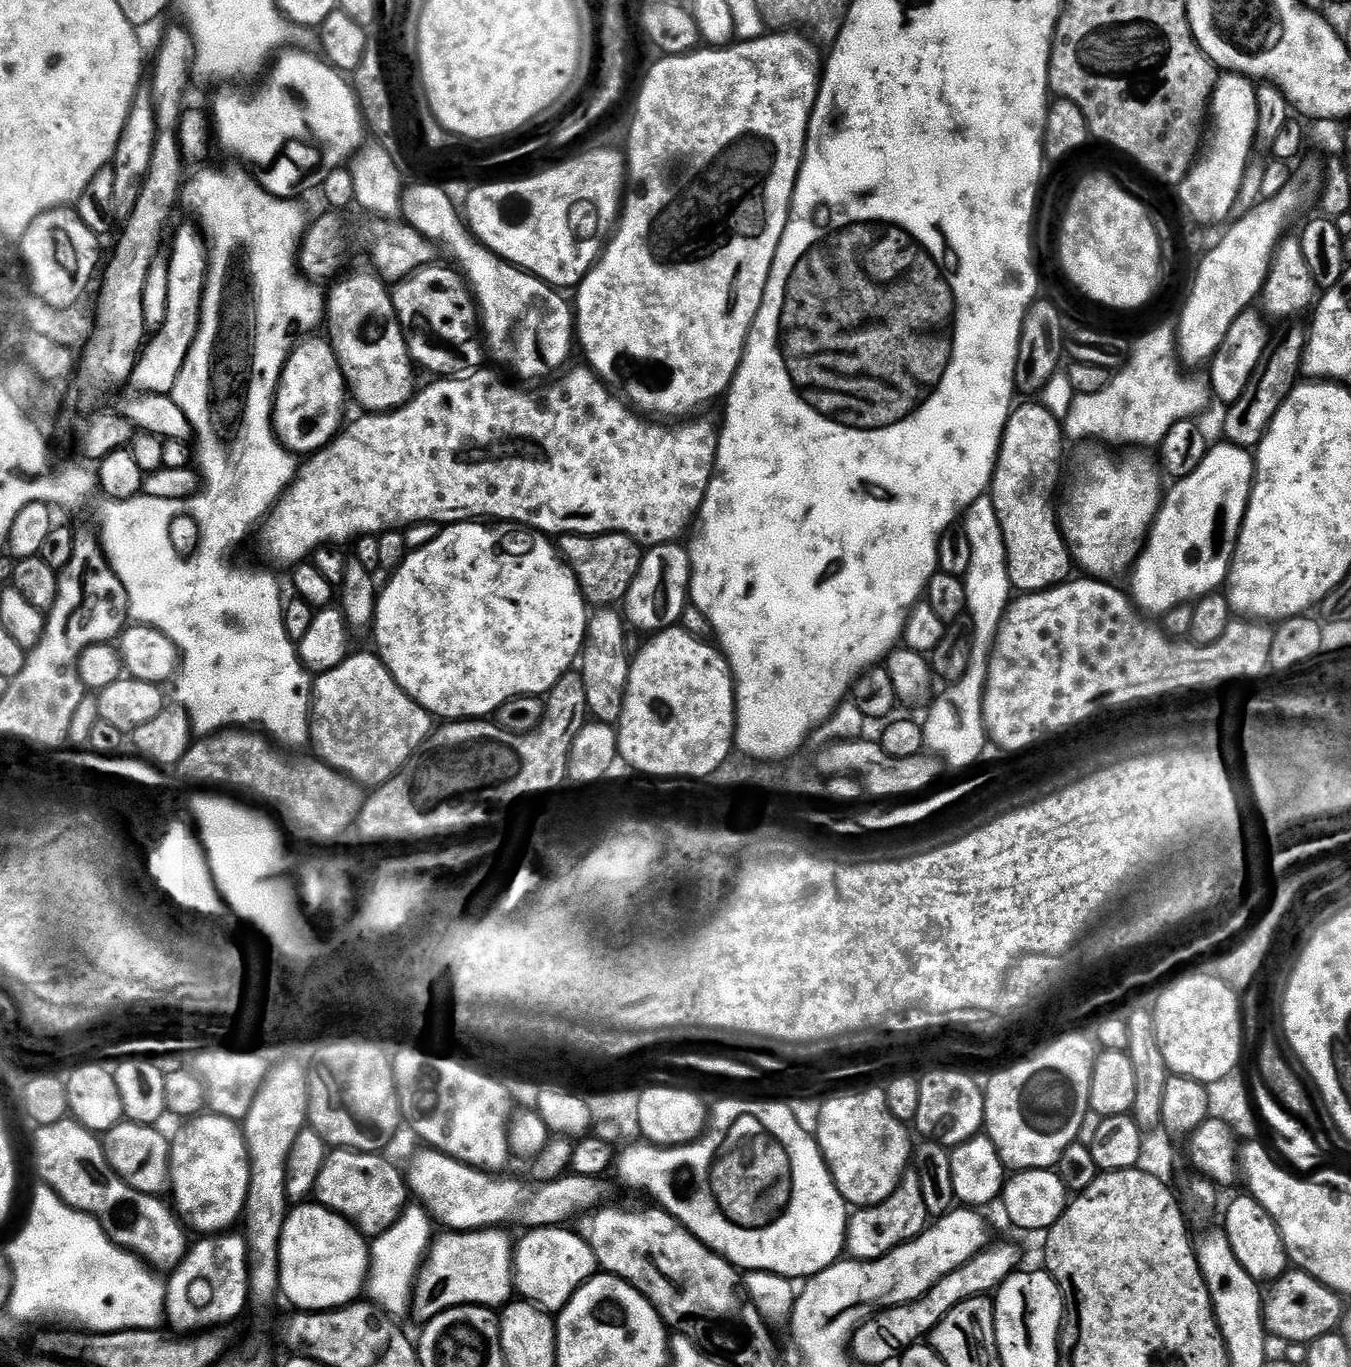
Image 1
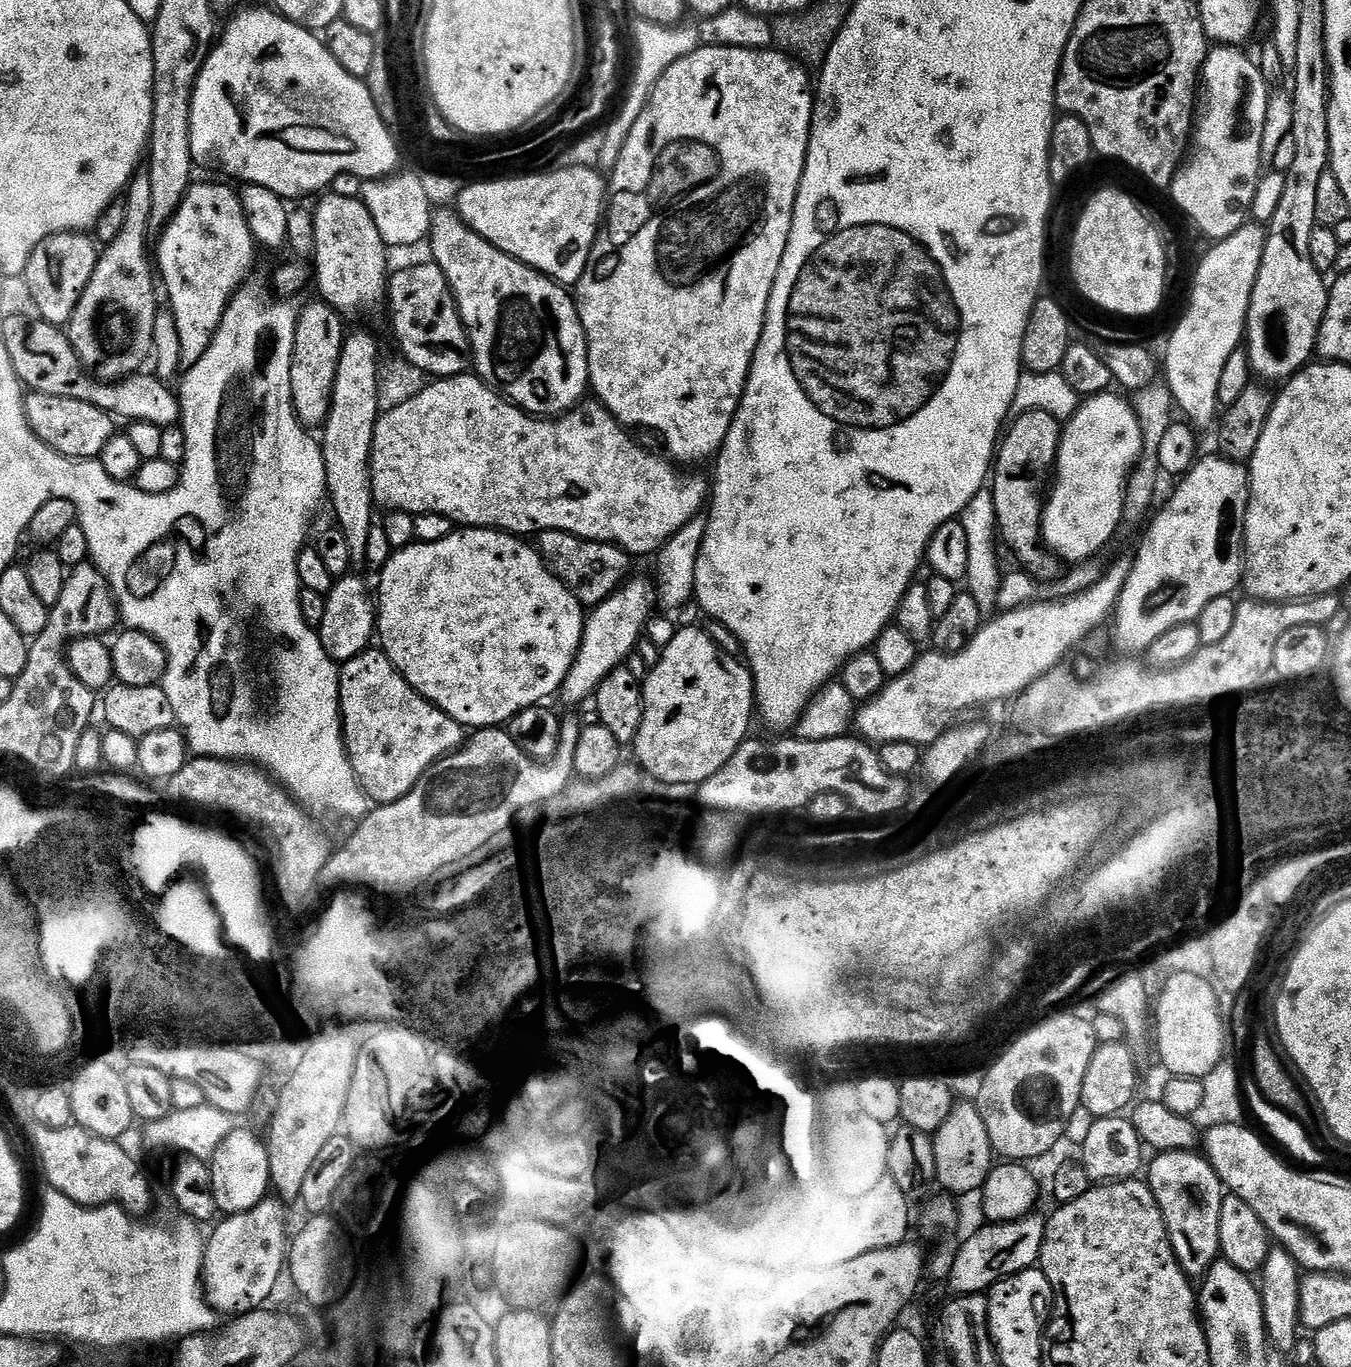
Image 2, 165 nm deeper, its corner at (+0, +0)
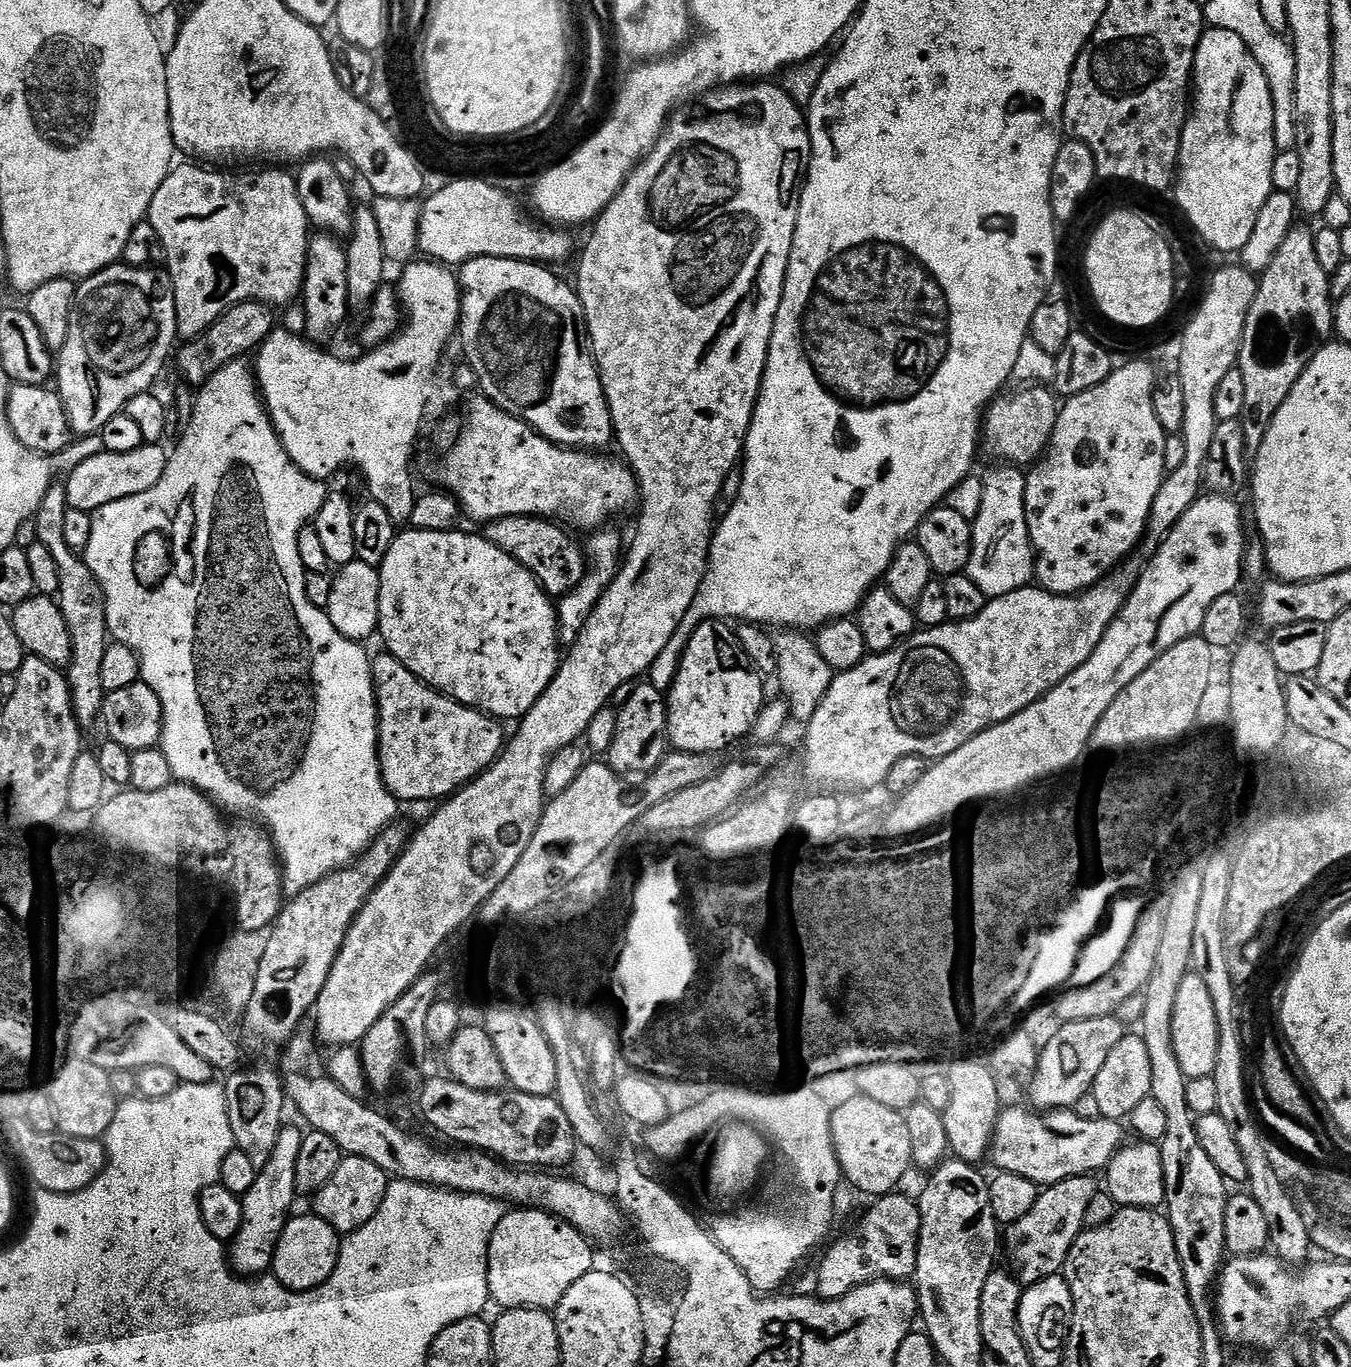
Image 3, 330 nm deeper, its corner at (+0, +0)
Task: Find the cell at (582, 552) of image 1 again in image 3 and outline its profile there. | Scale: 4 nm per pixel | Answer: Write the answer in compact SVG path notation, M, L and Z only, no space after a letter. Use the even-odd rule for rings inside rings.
M511 516L493 520L483 529L482 535L498 550L510 554L523 568L530 570L540 587L553 598L563 598L582 582L588 571L585 549L579 544L571 531L563 532L559 523L542 516Z

